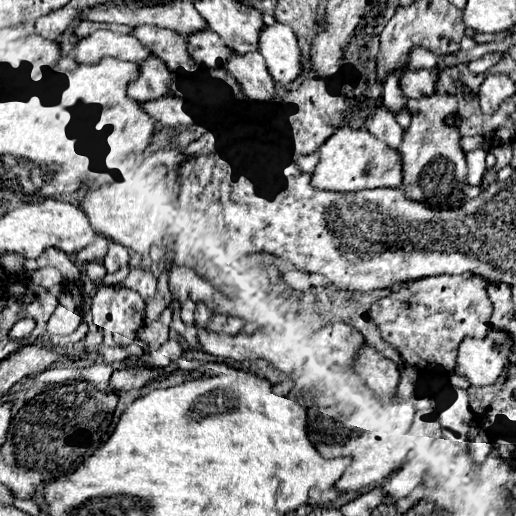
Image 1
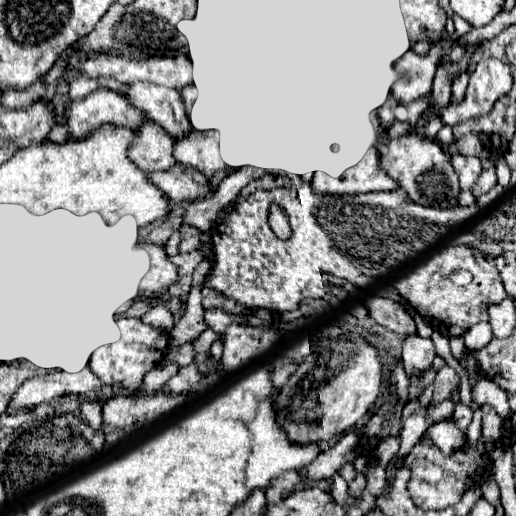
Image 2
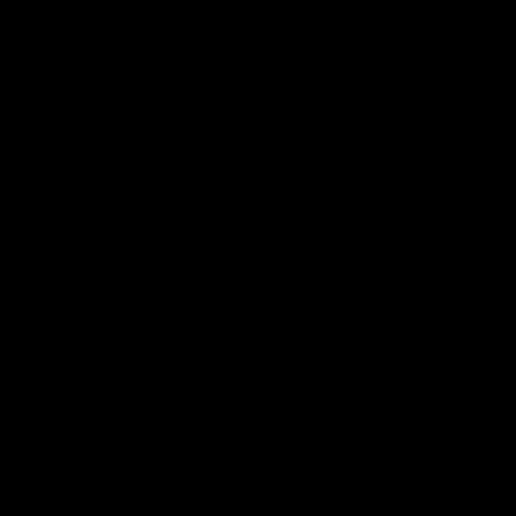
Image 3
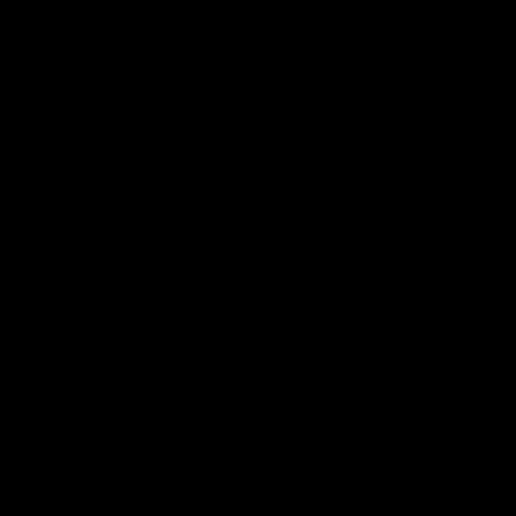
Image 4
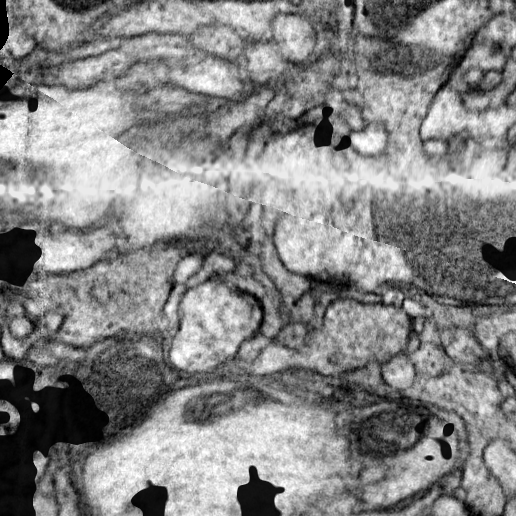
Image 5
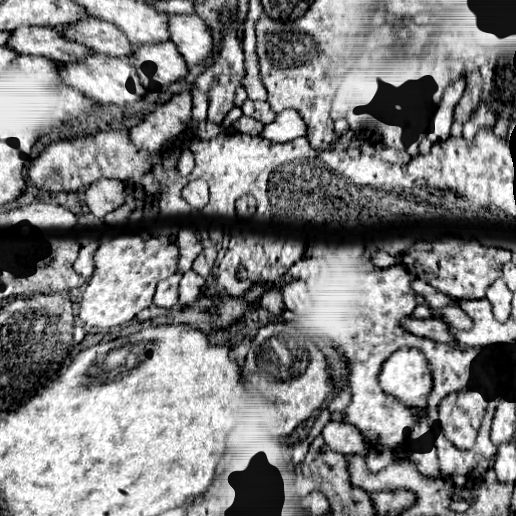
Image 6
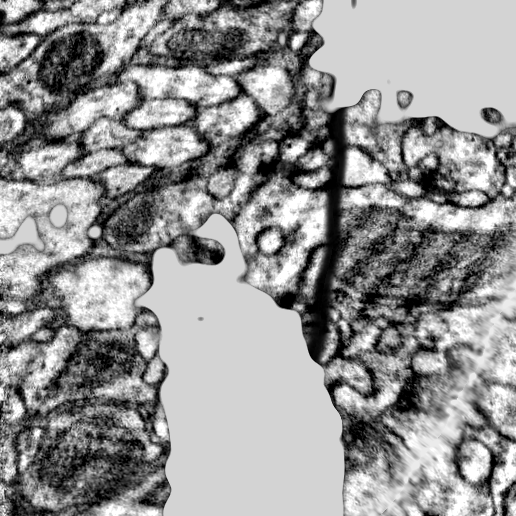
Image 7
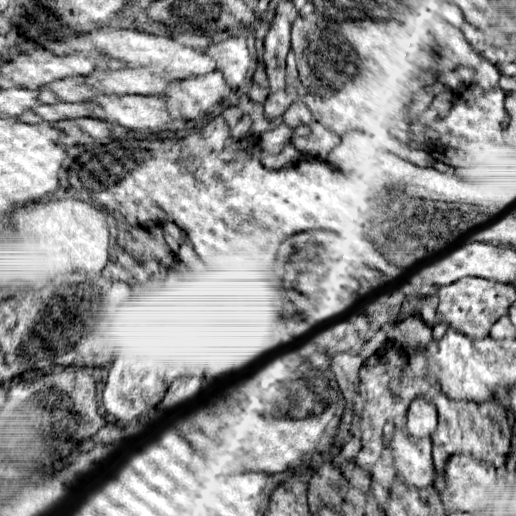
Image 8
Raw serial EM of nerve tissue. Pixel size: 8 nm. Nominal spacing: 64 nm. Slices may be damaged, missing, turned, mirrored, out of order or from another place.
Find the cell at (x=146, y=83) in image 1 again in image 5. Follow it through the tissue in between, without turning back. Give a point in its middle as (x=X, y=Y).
(x=148, y=76)

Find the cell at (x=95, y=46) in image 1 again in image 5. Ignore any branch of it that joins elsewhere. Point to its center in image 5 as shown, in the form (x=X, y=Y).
(x=86, y=73)

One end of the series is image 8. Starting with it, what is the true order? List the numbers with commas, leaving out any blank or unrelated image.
8, 7, 6, 5, 2, 1

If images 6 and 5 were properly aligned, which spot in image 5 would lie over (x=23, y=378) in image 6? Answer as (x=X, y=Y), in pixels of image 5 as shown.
(x=114, y=411)

